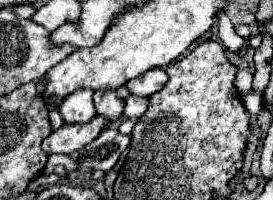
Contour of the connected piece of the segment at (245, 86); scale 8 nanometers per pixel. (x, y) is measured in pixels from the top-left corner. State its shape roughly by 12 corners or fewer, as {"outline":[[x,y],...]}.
{"outline":[[237,70],[235,84],[241,96],[251,90],[253,74]]}

